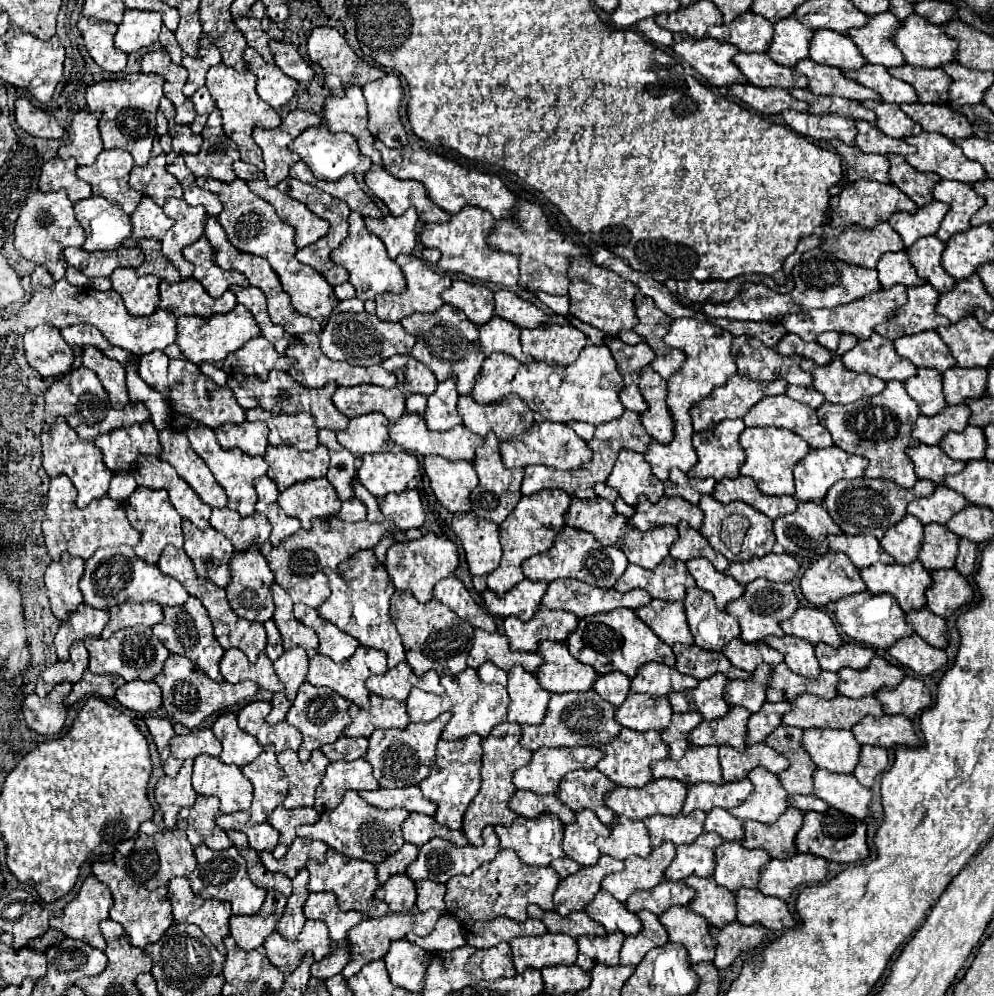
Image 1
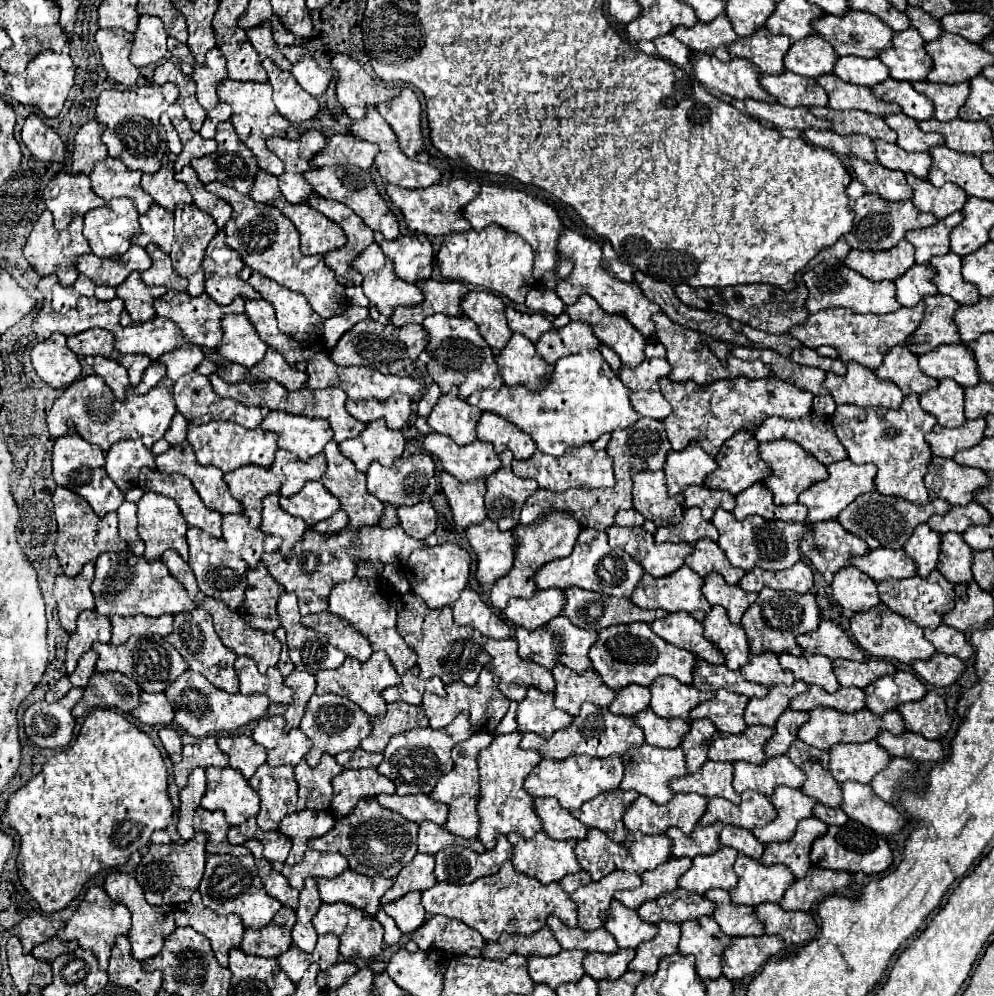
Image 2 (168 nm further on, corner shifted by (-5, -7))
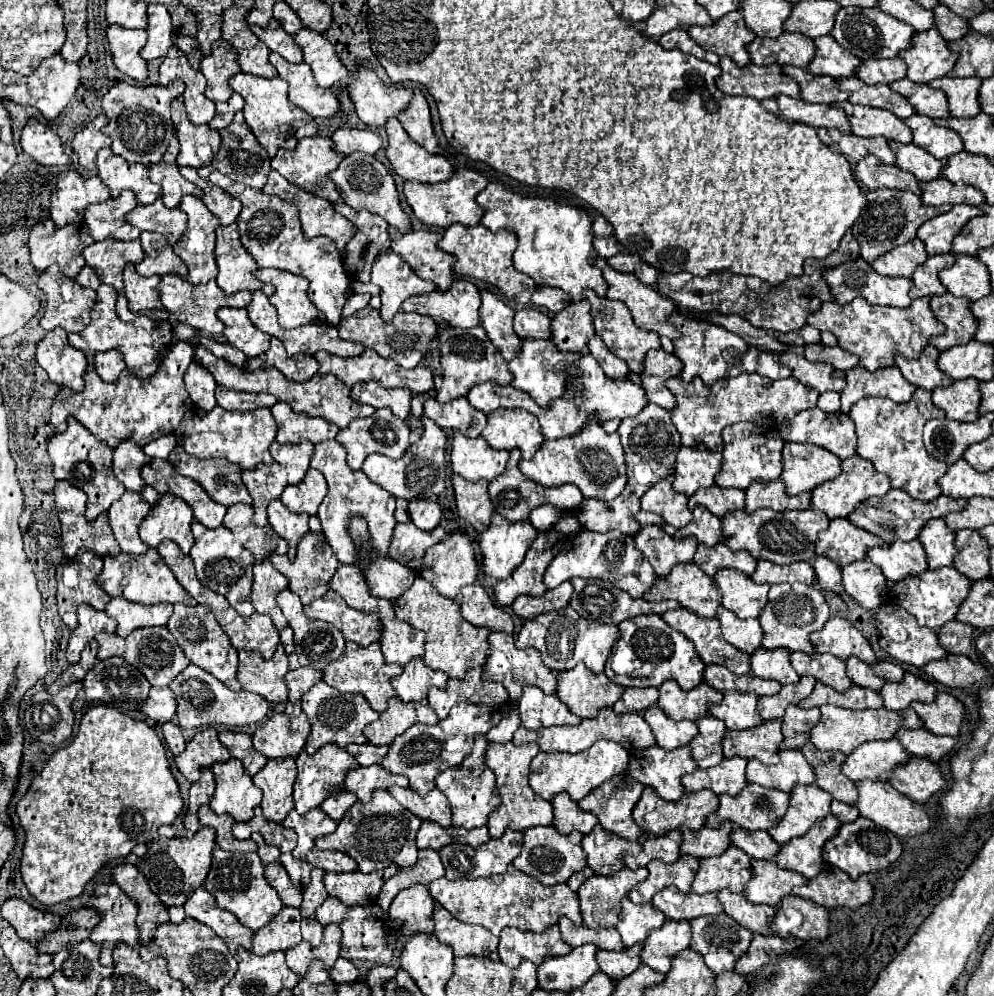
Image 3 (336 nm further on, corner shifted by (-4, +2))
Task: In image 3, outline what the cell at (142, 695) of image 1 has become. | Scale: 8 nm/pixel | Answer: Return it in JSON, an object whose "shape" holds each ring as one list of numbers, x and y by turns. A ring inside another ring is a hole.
{"shape":[[151,687,149,697,147,697,145,705,141,707,141,711,153,721,167,723,167,721,173,719,175,707,177,707,177,701,175,701,175,695,173,695,173,691,169,687,165,687,165,689]]}

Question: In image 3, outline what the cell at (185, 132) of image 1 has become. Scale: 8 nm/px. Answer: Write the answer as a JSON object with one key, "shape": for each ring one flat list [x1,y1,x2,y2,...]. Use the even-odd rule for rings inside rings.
{"shape":[[183,101,171,103,171,119,175,123,177,139,181,143,181,153,177,163,189,167,203,167,209,165,215,153,219,151,219,131,211,129,209,125,193,125,185,113]]}

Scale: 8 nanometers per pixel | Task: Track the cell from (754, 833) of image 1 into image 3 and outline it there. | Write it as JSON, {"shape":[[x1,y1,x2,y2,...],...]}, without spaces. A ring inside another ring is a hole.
{"shape":[[827,815,821,823,813,825,807,835,785,843,777,855,777,865,781,869,801,873,807,879,815,877,825,869,821,849,827,839,837,835,837,827,841,827,841,823,833,815]]}

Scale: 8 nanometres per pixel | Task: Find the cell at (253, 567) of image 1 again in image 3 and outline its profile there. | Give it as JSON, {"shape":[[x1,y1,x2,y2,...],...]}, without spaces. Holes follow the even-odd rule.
{"shape":[[265,559,263,563,257,563,253,567,255,579,253,579,253,591,251,591,251,601,257,613,261,615,269,615,273,625,277,627,277,631,281,631,287,625,285,615,281,613,279,605,275,603,275,597,279,591,287,589,287,581,285,575,281,575,273,563,269,559]]}

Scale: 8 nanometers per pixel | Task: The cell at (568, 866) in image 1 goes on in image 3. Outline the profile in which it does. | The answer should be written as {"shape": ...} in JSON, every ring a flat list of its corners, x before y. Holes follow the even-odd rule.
{"shape":[[585,867,583,871,579,871,579,873,573,873,573,875,571,875,571,879,567,881,567,885,569,885,573,891,577,891,577,889,581,887,581,883,583,883,585,879,589,879,591,875,595,875,595,873,593,873,593,869]]}

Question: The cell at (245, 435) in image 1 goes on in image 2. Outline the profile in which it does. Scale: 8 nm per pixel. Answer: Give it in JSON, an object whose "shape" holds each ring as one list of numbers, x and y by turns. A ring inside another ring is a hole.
{"shape":[[208,422,202,426,190,424,188,426,188,442,192,444,196,458,202,466,216,466,222,472,236,470,242,464,260,464,264,468,270,468,274,462,274,452,278,450,274,432,268,432,262,428,248,430,234,422]]}

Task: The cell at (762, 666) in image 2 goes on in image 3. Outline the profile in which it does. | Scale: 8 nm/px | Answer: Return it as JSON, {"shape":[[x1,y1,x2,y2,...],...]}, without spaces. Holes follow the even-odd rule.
{"shape":[[759,647,751,655,751,673,761,679,775,679,781,685,797,683,799,675,789,663,789,651,785,649,765,649]]}

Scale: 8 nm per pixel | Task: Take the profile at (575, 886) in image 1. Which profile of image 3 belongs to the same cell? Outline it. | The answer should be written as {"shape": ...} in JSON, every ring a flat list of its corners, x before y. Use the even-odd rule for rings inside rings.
{"shape":[[621,869,611,877,593,875,577,891,581,915,587,927,615,927,621,913,621,899,647,877,647,869]]}

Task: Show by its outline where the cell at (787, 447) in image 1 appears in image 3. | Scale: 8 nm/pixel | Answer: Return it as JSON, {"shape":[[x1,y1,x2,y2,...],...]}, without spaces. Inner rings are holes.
{"shape":[[785,443,781,479,789,495,813,491,823,481,835,479,841,473,841,459,817,445]]}

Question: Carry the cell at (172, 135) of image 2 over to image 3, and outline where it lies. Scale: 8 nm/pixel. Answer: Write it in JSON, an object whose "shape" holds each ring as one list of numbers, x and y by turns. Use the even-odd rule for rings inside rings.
{"shape":[[168,128,165,137,168,138,169,149,167,149,165,157,157,165,153,165,149,171,151,171,151,181,159,183,163,187,163,197,161,199,163,199,165,207,179,207,183,195,203,197,203,191,197,189,187,179,183,179,181,173,179,173,179,167,177,167,179,142,175,129]]}

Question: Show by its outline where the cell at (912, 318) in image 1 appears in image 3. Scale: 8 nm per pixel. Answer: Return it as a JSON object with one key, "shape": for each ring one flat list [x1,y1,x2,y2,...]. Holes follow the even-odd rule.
{"shape":[[951,293,941,297,939,295,931,297,931,311,947,327,945,335,935,337,931,341,933,347,945,351,949,347,969,343,975,337,977,317,971,313,969,305,971,303,965,297,953,297]]}

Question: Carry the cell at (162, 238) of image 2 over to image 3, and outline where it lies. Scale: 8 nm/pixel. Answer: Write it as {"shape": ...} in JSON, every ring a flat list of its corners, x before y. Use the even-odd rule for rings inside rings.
{"shape":[[161,199,151,205,137,205,125,215,125,219,141,231,155,231,165,235,169,245,175,245,187,229,187,215,181,209,167,209]]}

